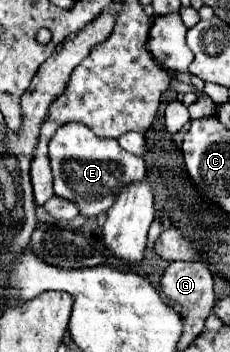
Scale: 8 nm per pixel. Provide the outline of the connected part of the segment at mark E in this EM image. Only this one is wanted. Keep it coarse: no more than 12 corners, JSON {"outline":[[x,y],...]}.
{"outline":[[80,122],[48,144],[54,194],[106,212],[142,158]]}

